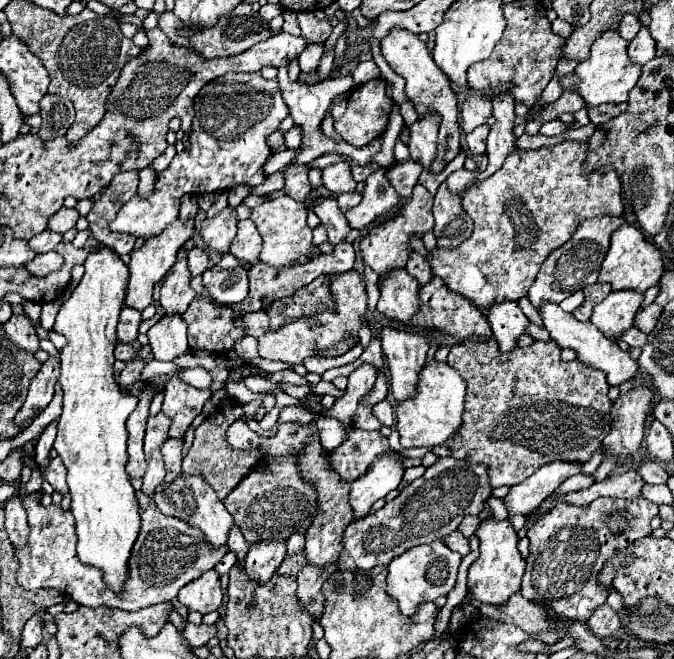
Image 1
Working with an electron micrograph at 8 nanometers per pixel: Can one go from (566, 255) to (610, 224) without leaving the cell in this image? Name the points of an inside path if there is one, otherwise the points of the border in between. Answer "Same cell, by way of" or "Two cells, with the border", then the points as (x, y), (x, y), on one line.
Same cell, by way of (575, 238)

